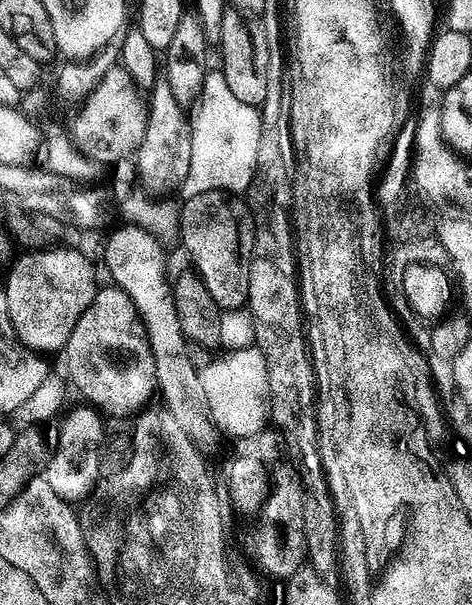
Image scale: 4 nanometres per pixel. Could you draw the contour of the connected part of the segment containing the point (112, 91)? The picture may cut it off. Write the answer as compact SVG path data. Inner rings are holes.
M117 66L108 70L96 90L81 101L79 108L82 109L74 118L72 143L87 158L100 166L112 166L120 160L131 159L137 153L148 126L148 100L126 68Z

